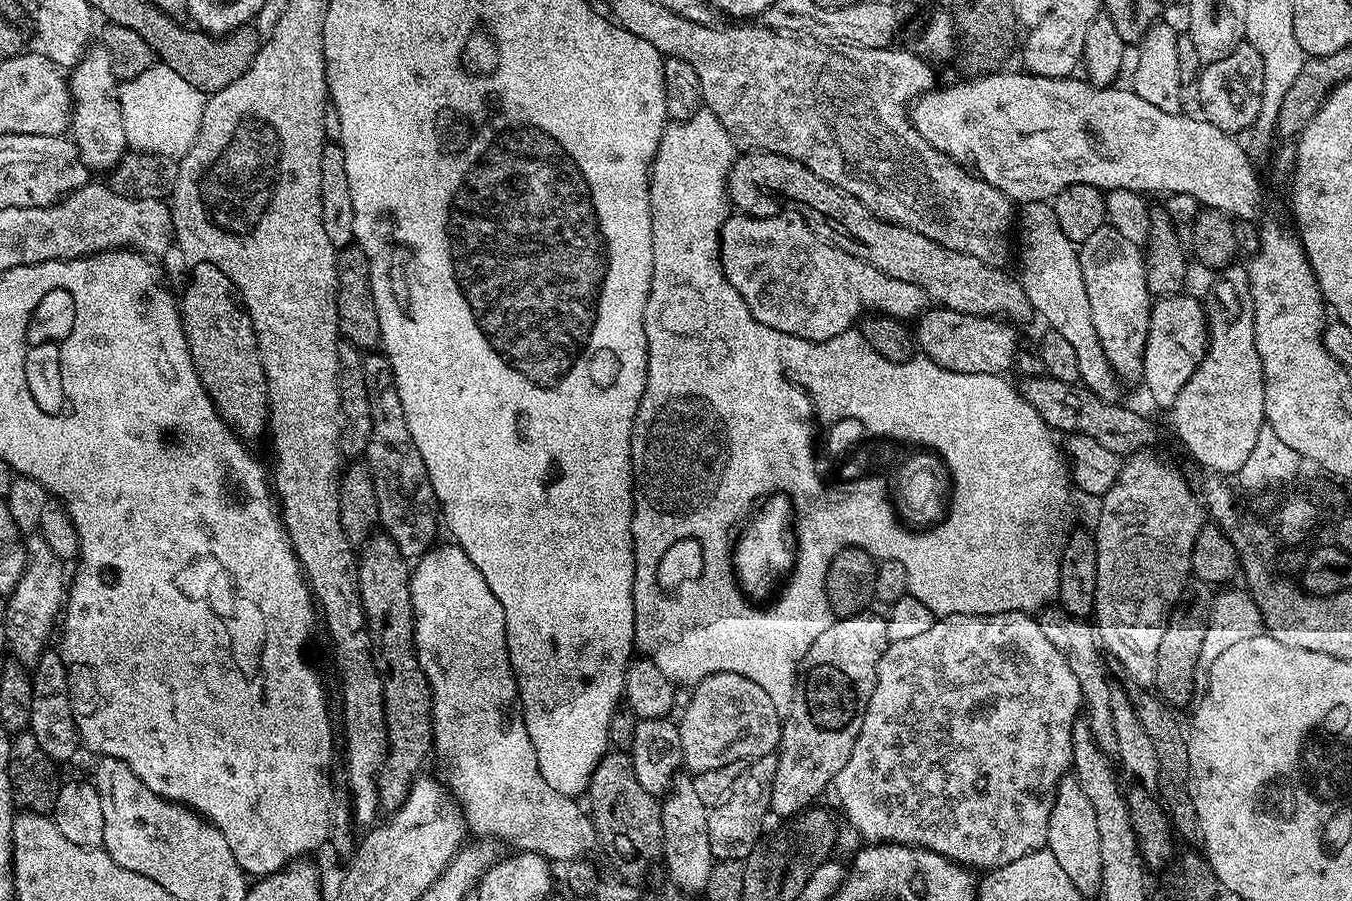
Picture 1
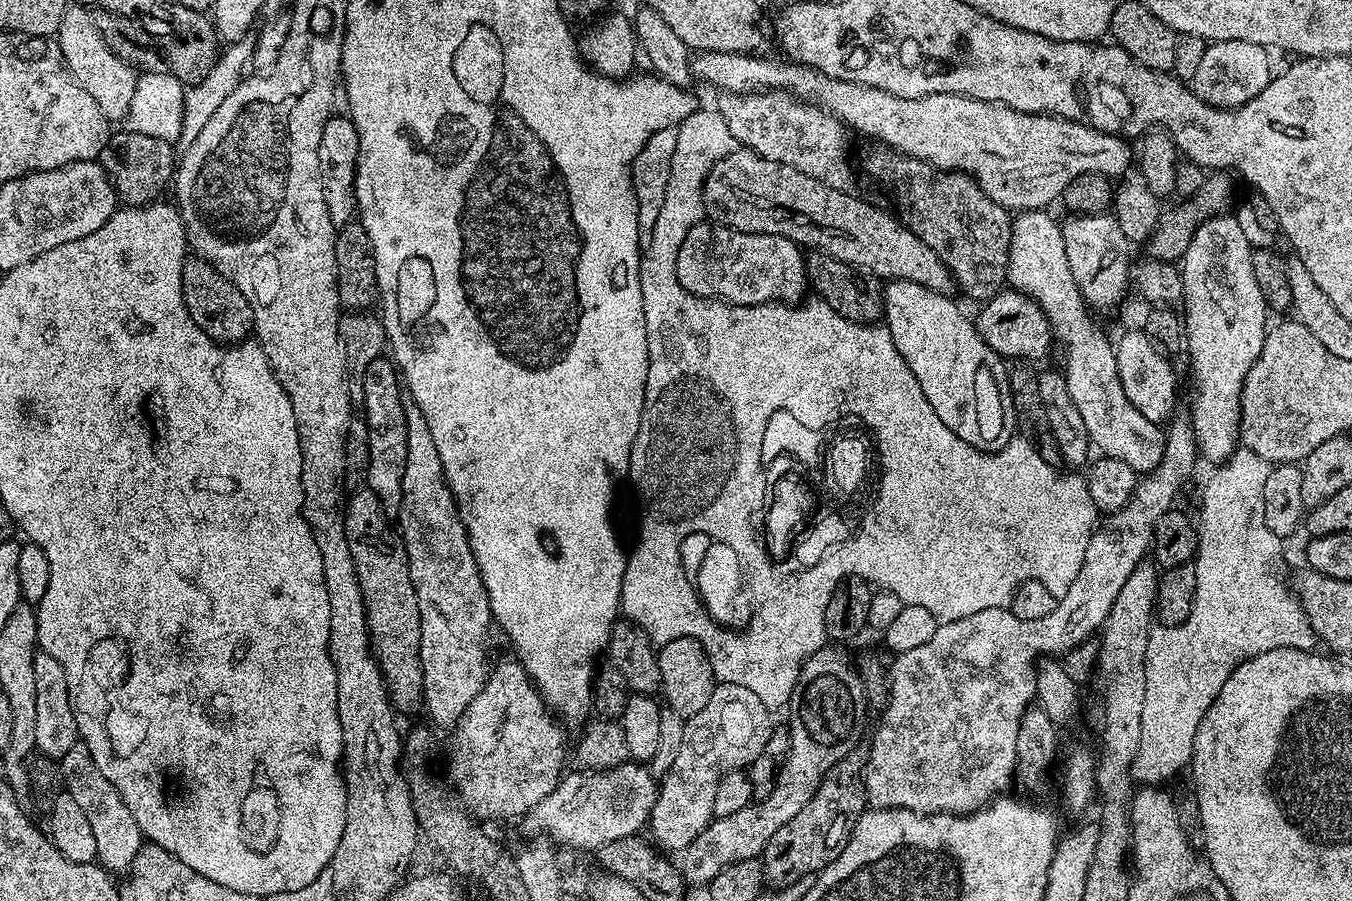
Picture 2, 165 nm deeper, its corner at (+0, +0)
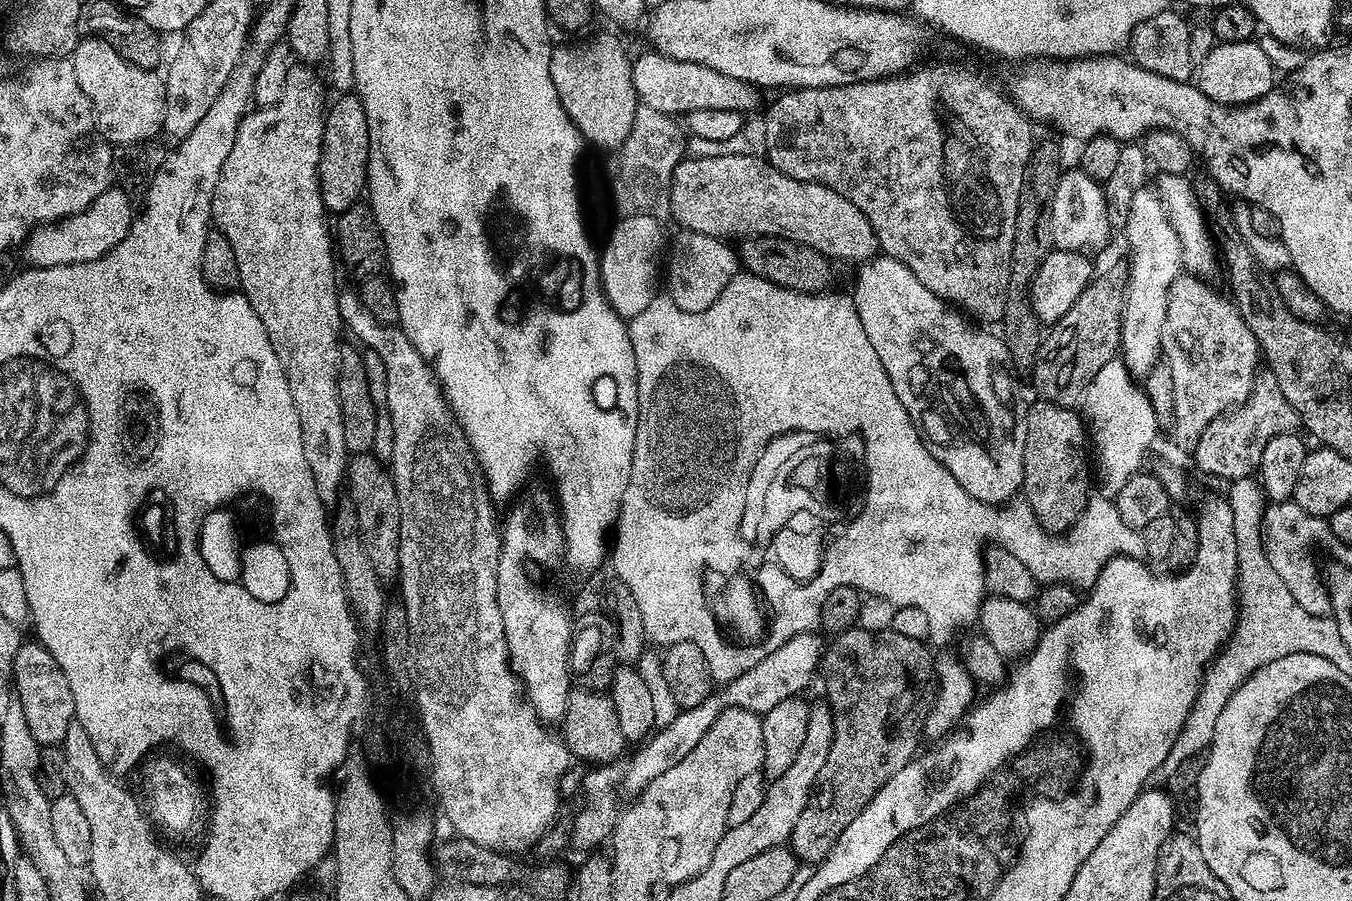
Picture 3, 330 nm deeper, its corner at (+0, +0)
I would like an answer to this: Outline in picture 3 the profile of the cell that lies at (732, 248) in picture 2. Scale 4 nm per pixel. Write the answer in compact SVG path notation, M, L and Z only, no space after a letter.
M687 230L677 231L676 241L671 241L670 255L666 260L666 294L676 305L687 312L701 312L710 307L722 294L728 281L741 271L735 247L727 248L725 241L718 236L707 236Z

